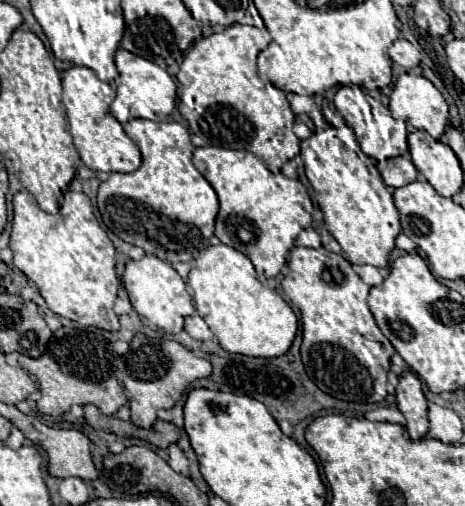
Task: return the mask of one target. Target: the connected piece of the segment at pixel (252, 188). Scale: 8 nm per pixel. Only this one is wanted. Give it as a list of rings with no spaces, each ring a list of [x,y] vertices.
[[[221,146],[195,148],[193,164],[219,196],[221,208],[215,236],[223,244],[243,250],[253,262],[259,280],[277,276],[287,262],[287,252],[293,248],[295,238],[312,222],[313,204],[307,188],[299,180],[271,174],[265,162],[247,150],[227,150]]]

